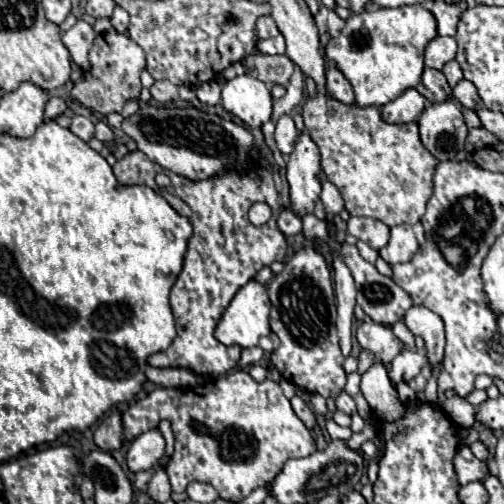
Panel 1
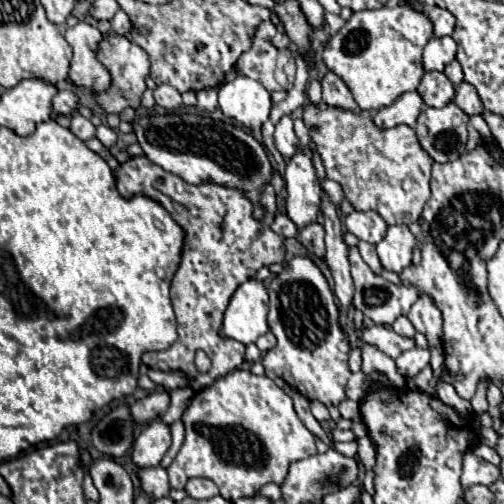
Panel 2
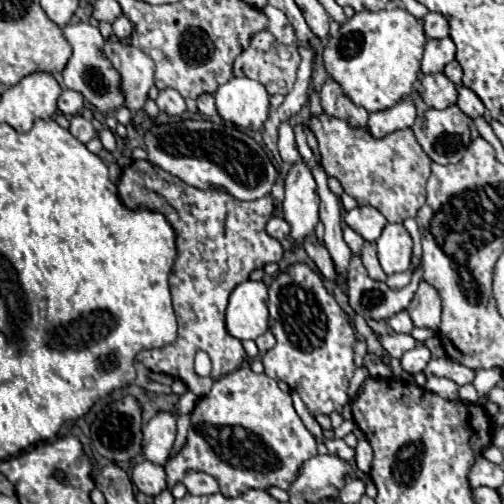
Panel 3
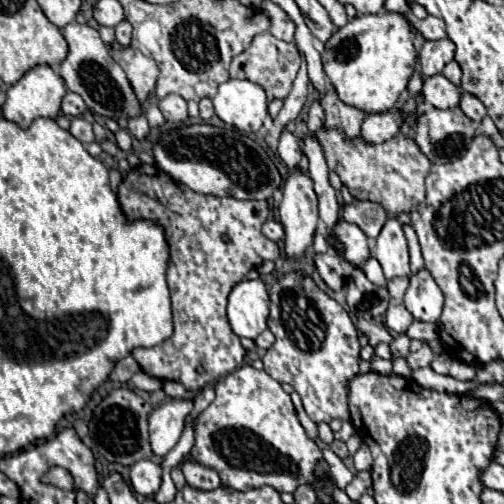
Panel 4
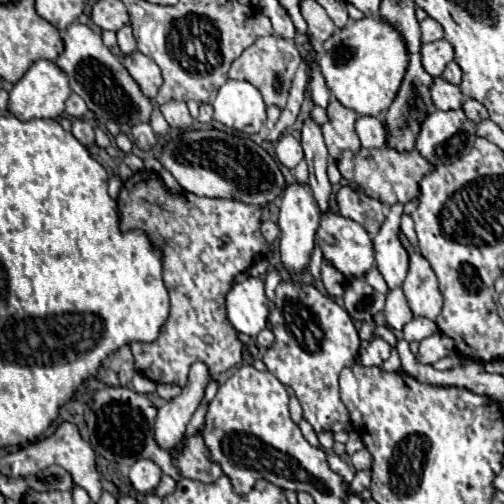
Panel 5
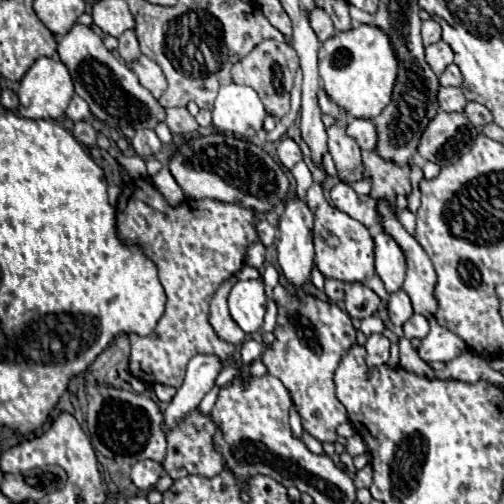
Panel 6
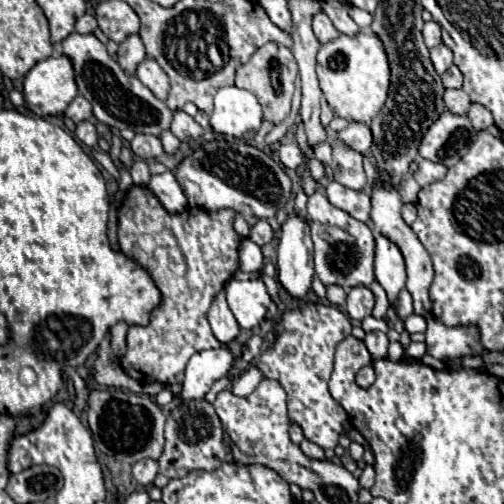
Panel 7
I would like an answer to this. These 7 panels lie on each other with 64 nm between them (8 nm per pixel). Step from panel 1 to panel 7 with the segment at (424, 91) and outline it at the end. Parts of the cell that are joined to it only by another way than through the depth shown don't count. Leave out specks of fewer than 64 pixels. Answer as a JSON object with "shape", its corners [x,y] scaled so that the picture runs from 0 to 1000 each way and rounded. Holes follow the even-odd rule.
{"shape":[[[885,179],[881,183],[881,206],[885,206],[885,218],[917,230],[933,214],[933,194],[925,190],[921,179]]]}

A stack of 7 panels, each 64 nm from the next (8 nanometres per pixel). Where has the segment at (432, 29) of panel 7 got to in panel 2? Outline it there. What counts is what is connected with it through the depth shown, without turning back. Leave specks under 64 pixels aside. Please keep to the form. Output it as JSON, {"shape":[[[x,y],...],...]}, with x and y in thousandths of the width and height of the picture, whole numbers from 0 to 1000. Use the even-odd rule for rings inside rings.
{"shape":[[[857,16],[849,24],[849,36],[861,48],[861,71],[877,75],[877,71],[893,71],[901,63],[901,48],[905,36],[897,32],[897,24],[889,24],[885,16]]]}

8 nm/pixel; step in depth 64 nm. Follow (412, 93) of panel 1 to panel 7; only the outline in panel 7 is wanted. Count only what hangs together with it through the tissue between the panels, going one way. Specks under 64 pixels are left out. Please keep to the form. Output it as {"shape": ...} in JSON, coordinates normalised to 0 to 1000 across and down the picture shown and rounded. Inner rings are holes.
{"shape":[[[694,242],[683,258],[669,264],[673,278],[683,278],[690,290],[698,290],[706,302],[726,306],[738,290],[738,262],[718,242]]]}

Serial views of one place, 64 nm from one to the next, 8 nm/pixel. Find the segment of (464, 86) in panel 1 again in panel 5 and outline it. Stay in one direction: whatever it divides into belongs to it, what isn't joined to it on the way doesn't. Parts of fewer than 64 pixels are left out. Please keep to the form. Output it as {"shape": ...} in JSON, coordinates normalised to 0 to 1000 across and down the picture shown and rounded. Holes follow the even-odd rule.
{"shape":[[[925,194],[921,198],[921,210],[917,210],[917,218],[925,222],[925,230],[937,238],[937,242],[956,242],[960,234],[968,234],[968,222],[964,222],[964,214],[948,202],[948,198],[937,198],[937,194]]]}

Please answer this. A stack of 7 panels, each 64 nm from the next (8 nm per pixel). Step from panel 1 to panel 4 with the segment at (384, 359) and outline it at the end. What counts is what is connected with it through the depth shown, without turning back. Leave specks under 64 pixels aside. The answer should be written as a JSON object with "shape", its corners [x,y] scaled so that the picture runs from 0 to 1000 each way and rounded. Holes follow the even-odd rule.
{"shape":[[[794,663],[794,667],[786,667],[786,671],[774,679],[774,698],[778,698],[778,706],[806,710],[810,690],[813,690],[813,671],[810,671],[806,663]]]}

